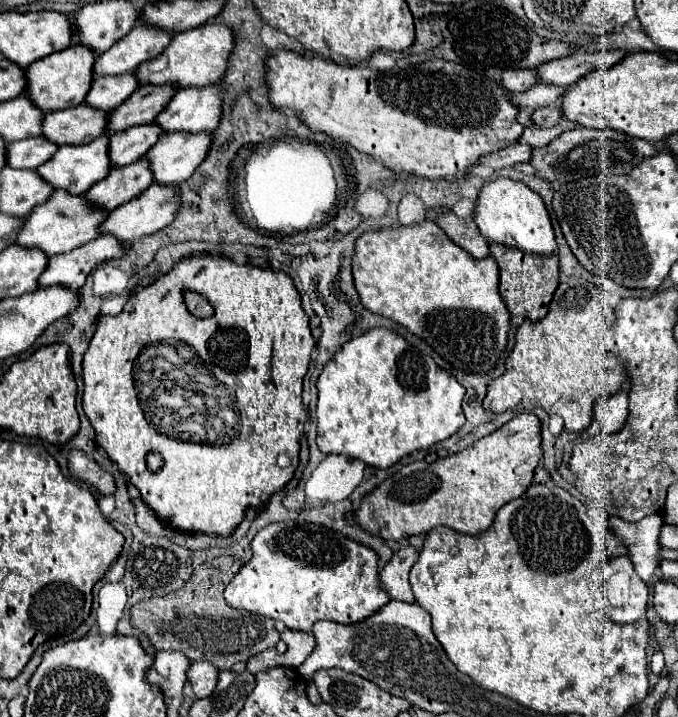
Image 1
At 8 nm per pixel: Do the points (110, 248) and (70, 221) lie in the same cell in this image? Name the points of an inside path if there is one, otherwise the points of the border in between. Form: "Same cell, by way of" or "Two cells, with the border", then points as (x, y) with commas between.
Two cells, with the border (48, 257), (55, 254), (69, 253), (71, 250), (75, 250), (75, 248), (91, 242), (91, 240), (95, 240), (100, 235)

